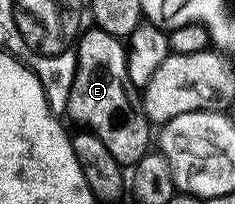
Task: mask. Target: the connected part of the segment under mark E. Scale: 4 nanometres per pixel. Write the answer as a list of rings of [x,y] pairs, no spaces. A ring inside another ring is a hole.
[[[91,26],[79,37],[74,54],[75,77],[69,90],[66,115],[71,115],[80,129],[97,134],[97,138],[105,142],[105,150],[109,150],[119,164],[134,166],[152,147],[153,128],[142,111],[137,110],[136,105],[134,108],[127,97],[127,50],[124,41]]]

